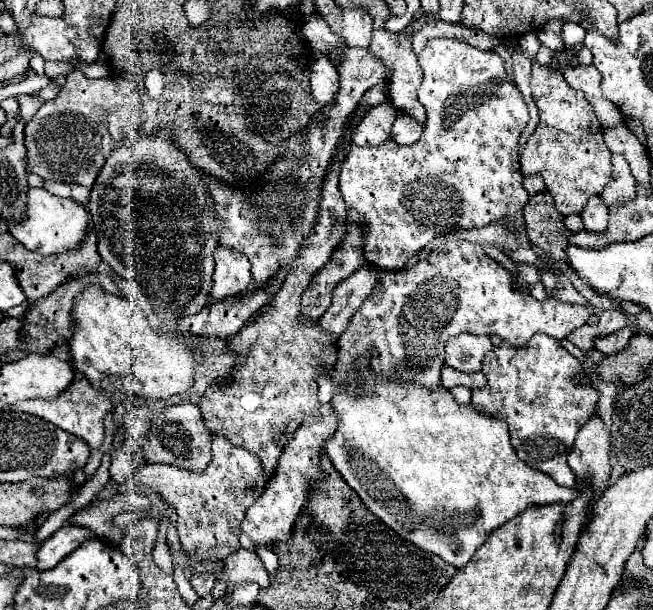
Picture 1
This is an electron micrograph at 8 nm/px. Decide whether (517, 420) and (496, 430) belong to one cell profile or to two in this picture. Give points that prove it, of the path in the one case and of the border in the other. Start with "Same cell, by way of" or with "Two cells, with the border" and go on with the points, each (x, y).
Two cells, with the border (472, 405), (477, 411), (480, 411), (480, 414), (507, 421), (511, 443), (516, 454), (528, 466), (548, 474), (554, 482), (563, 486)

